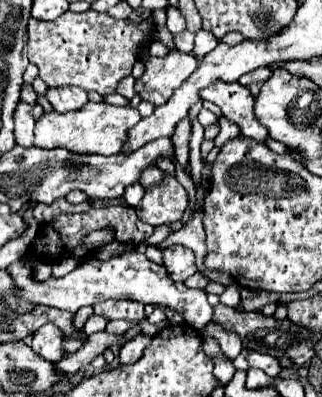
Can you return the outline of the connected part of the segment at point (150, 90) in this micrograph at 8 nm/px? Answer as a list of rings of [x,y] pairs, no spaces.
[[[171,52],[165,58],[149,56],[145,60],[145,74],[135,82],[135,90],[137,94],[141,94],[143,100],[161,106],[171,98],[173,90],[191,76],[195,68],[197,60],[191,54]]]

